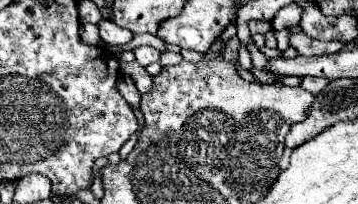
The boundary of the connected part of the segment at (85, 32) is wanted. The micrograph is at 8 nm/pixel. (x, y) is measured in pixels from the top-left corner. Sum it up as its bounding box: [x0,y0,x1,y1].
[79,23,99,45]

